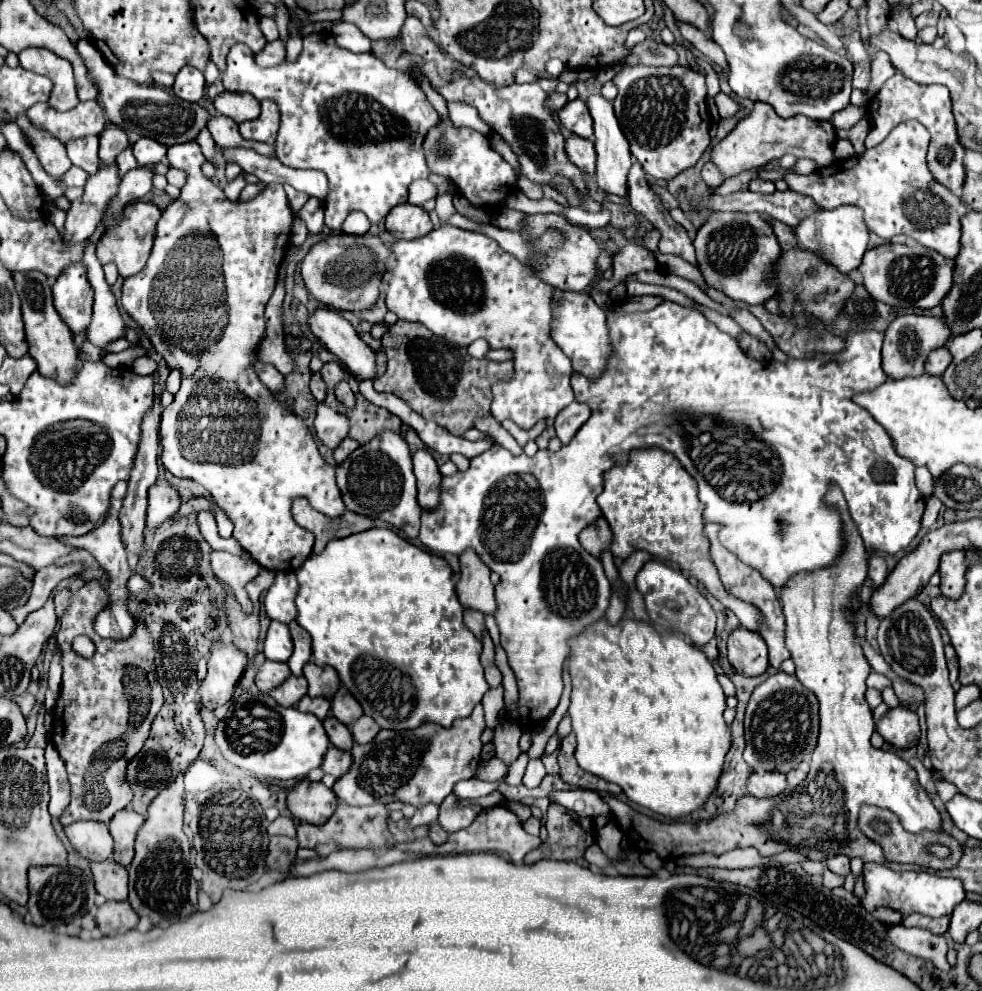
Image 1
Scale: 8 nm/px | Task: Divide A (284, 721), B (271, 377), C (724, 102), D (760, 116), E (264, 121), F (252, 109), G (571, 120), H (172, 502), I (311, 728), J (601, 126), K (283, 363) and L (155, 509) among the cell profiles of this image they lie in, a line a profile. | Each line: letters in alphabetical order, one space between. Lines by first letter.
A I
B
C
D
E
F
G
H L
J
K

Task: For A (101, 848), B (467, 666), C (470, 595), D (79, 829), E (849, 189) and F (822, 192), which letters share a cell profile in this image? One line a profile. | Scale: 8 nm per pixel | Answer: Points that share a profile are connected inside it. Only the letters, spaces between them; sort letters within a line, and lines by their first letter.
A D
B
C
E F

